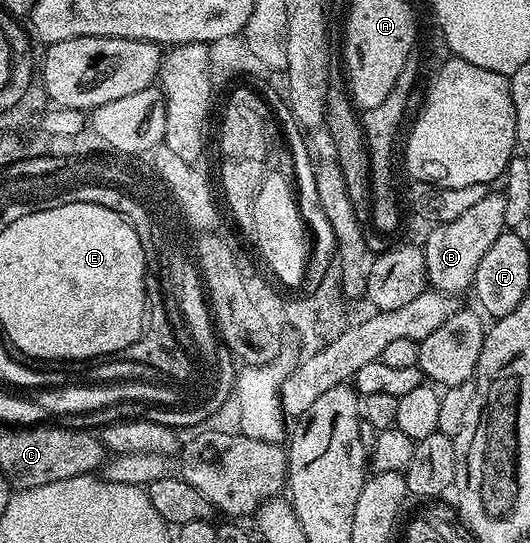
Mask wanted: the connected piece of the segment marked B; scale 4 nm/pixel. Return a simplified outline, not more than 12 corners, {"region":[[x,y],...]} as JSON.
{"region":[[505,194],[483,195],[434,225],[423,250],[442,295],[473,284],[483,254],[506,232]]}

